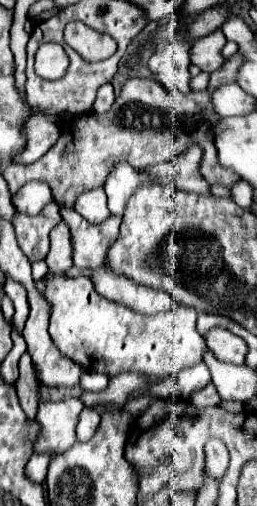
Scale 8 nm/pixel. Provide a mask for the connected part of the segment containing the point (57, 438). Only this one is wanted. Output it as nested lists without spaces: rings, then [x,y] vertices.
[[[80,399],[64,401],[42,401],[38,403],[36,419],[42,425],[40,439],[36,441],[36,453],[64,453],[76,443],[76,423],[78,415],[84,409]]]

